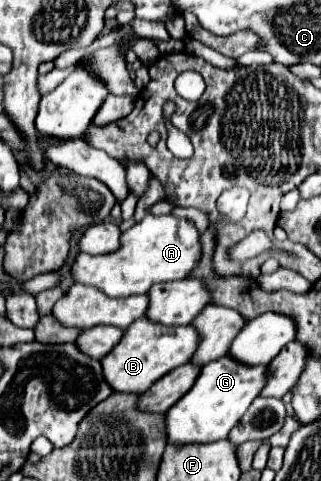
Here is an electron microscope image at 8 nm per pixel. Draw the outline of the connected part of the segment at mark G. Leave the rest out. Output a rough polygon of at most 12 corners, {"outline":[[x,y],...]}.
{"outline":[[224,355],[166,413],[168,443],[226,439],[268,365]]}

